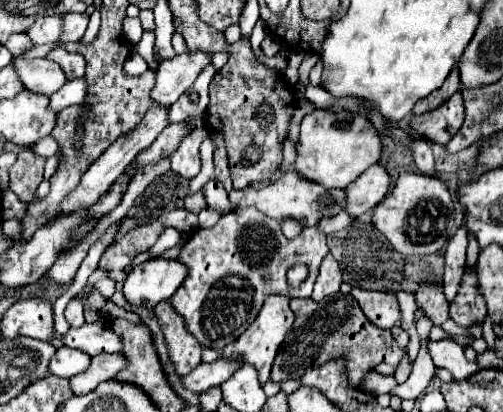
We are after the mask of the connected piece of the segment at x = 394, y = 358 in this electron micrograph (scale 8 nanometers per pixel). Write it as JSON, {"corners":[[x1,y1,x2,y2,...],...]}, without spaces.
{"corners":[[339,292,323,298,321,302,315,302,313,298,293,298,291,308,295,310,297,320,291,334,287,334,287,342,283,342,279,356,273,362,273,382,285,382,291,376,301,376,303,370,307,370,307,366,319,366,319,362,325,362,329,358,345,356,351,386,359,386,365,374,373,370,375,364,387,362,391,366,397,366,405,354,395,344,389,330,377,328,369,322,369,318,363,314,363,310,351,294]]}

